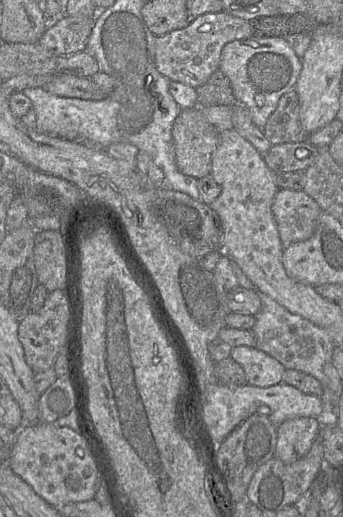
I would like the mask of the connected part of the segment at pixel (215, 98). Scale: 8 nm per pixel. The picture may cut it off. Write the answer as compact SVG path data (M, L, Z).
M218 69L203 85L196 88L198 106L233 106L236 104L231 84L226 75Z

